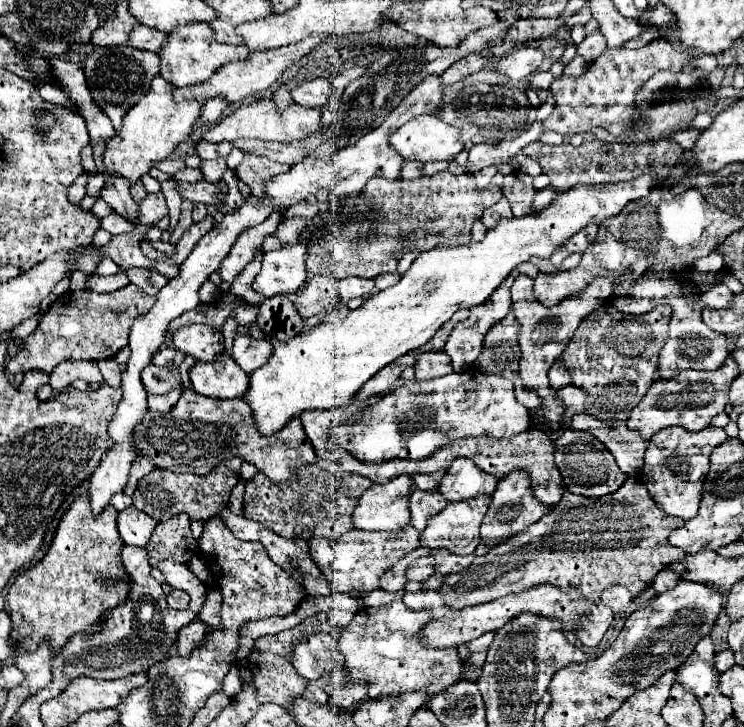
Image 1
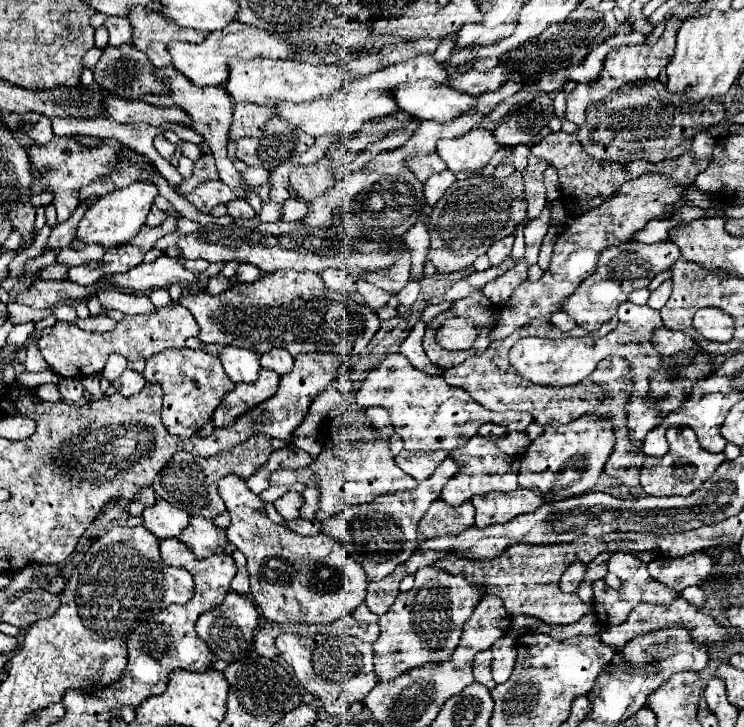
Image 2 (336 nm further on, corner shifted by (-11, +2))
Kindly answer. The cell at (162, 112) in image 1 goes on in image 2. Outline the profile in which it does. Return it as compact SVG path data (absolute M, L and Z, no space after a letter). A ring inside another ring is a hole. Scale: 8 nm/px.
M138 180L126 188L114 188L112 192L100 196L98 202L88 208L88 212L84 214L84 218L78 224L76 236L88 244L90 242L102 244L104 248L124 244L142 228L156 196L158 196L158 186L152 182L142 182L142 180Z

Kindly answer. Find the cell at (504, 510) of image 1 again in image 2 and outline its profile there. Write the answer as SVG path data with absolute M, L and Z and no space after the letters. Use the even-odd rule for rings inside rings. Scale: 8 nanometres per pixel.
M584 414L570 424L547 428L519 457L518 482L522 488L538 488L544 502L558 502L594 488L612 452L612 422L604 416Z

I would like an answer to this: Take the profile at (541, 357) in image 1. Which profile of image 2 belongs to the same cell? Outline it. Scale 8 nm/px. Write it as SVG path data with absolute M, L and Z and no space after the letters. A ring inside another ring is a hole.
M632 242L632 246L610 246L608 250L602 250L596 272L588 276L570 298L564 300L562 312L576 318L578 326L594 332L616 314L618 306L628 300L630 292L646 288L658 272L668 270L678 258L680 250L674 242L656 242L656 244Z

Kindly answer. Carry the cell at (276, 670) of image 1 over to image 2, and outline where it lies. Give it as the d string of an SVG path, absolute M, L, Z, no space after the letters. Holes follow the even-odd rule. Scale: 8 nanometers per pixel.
M262 626L258 628L256 632L256 638L254 638L254 649L258 656L264 656L264 658L272 658L272 660L278 660L280 652L274 644L274 638L278 634L284 632L284 626Z

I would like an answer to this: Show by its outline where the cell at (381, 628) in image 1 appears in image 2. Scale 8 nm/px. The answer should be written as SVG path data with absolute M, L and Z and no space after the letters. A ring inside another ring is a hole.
M432 566L420 568L414 578L414 588L400 592L390 610L378 620L380 636L374 642L374 672L378 682L390 682L412 668L448 660L458 646L462 624L470 618L482 596L466 578L444 574Z

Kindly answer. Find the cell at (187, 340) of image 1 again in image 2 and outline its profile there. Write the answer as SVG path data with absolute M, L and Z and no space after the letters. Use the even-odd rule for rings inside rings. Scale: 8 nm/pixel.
M224 346L222 352L218 354L224 372L228 374L228 378L232 382L256 382L258 378L258 370L260 370L260 362L258 362L258 354L252 350L244 350L244 348L236 348L236 346Z

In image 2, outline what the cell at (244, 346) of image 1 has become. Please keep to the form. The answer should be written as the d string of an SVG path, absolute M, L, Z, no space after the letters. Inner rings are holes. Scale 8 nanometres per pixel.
M272 348L272 350L268 350L266 354L260 356L260 366L270 368L270 370L274 370L282 376L282 374L288 374L292 370L294 358L284 348Z

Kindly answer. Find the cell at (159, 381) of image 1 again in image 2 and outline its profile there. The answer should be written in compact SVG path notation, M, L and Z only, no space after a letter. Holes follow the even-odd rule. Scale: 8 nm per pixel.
M124 370L124 374L114 382L118 392L124 394L124 396L138 394L144 388L144 384L146 384L144 376L140 372L134 372L134 370Z

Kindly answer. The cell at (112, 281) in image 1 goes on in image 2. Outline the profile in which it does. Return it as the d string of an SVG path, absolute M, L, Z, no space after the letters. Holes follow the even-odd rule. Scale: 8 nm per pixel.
M103 289L98 294L102 308L118 310L124 314L144 314L152 312L154 304L146 294L126 294L118 290Z

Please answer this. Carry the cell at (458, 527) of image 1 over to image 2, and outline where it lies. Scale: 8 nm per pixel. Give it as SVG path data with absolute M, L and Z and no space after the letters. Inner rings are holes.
M518 488L512 492L488 492L472 498L476 508L476 528L488 528L494 524L506 524L512 518L534 512L544 504L538 490Z

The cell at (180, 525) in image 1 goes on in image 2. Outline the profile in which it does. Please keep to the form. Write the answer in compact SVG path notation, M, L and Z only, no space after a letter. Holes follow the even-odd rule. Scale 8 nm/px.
M190 518L190 524L182 530L178 540L184 542L196 558L208 558L222 552L222 534L224 530L218 530L210 520Z

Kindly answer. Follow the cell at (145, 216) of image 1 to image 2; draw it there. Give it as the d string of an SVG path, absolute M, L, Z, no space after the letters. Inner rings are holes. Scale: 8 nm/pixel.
M202 154L202 158L194 166L194 174L178 186L178 192L186 196L206 180L218 180L218 170L214 166L214 156L212 154Z

